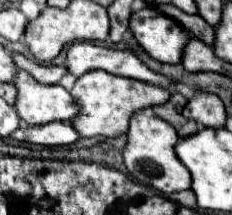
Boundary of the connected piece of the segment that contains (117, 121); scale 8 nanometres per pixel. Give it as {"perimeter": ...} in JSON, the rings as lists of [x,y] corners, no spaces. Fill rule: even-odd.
{"perimeter":[[[94,70],[90,74],[80,76],[74,88],[70,90],[70,94],[80,108],[78,116],[72,120],[72,126],[86,138],[92,138],[92,136],[118,138],[120,134],[128,132],[128,122],[134,112],[150,108],[150,106],[160,106],[168,102],[170,98],[170,92],[166,88],[122,78],[122,76],[112,76],[104,70]]]}

